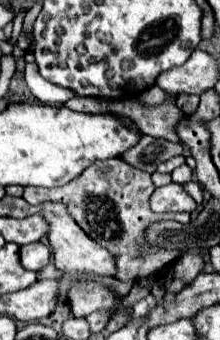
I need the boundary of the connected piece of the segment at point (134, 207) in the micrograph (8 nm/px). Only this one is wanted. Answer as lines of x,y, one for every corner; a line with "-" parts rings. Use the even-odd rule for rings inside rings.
108,159
100,163
92,163
80,177
76,177
72,183
66,183
62,189
40,189
40,187
26,187
24,199
30,205
40,205
46,201
60,201
68,207
68,213
74,217
74,221
102,247
106,247
118,265
118,279
120,281
138,281
148,279
154,275
160,275
162,271
172,267
174,261
180,257
180,253
164,253
164,251
148,251
148,245
144,243
144,231
148,225
172,219
178,223
188,223
188,213
164,213
156,215
148,207
148,199
154,193
154,183
148,173
136,171
134,167
128,167
122,159

